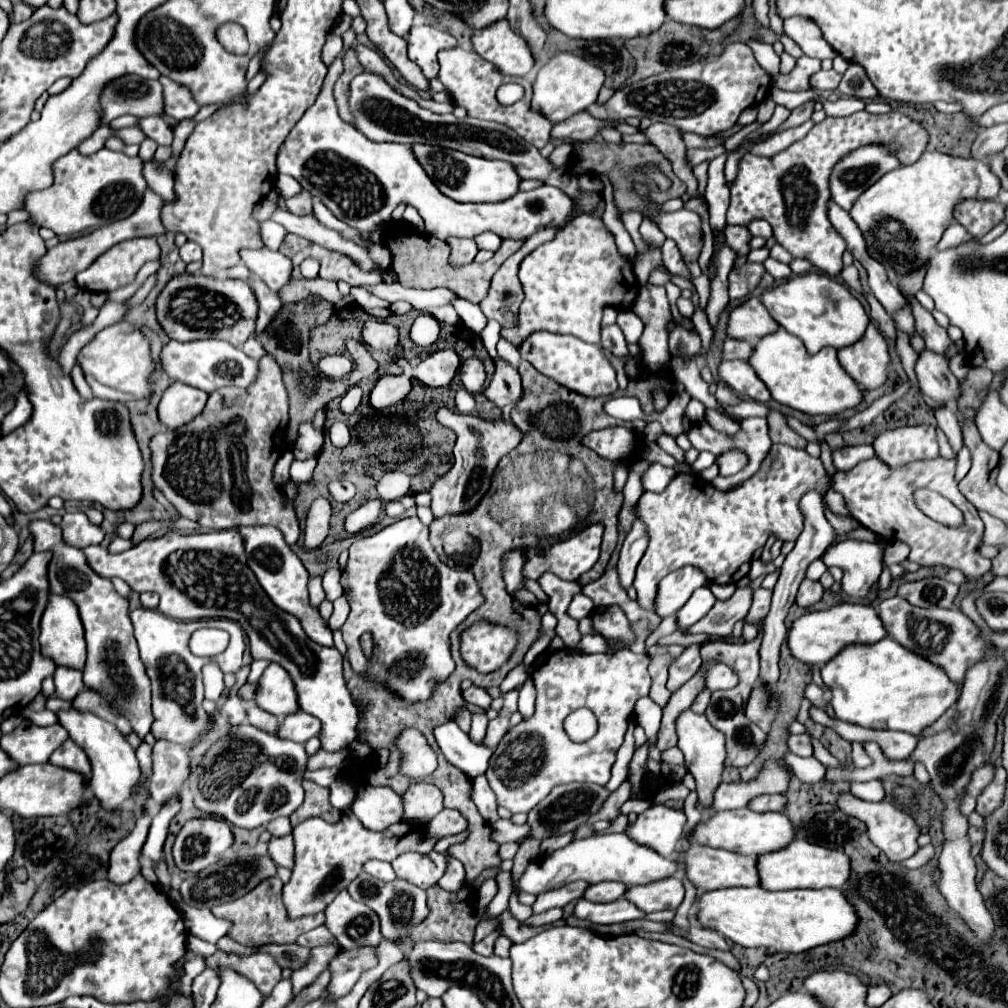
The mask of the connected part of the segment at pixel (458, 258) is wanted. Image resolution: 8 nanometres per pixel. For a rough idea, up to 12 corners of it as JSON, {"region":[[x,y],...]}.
{"region":[[447,239],[451,247],[449,263],[453,267],[467,265],[477,255],[473,239]]}

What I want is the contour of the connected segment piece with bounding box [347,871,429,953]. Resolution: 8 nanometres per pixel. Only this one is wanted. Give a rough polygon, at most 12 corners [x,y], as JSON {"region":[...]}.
{"region":[[359,873],[349,895],[381,919],[381,935],[411,951],[429,915],[427,893],[407,881]]}

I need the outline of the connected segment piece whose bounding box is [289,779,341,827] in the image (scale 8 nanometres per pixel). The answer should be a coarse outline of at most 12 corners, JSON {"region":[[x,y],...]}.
{"region":[[303,781],[305,801],[289,817],[293,827],[311,817],[337,823],[341,811],[329,789]]}

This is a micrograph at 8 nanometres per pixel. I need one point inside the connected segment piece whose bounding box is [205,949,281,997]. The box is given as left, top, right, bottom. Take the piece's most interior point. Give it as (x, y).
(262, 969)

